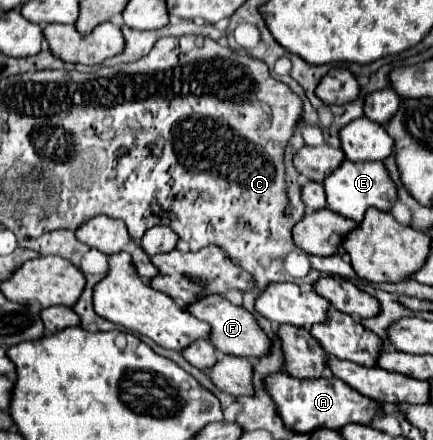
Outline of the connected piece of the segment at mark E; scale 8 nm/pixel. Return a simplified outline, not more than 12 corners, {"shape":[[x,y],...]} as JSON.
{"shape":[[343,161],[325,181],[327,207],[361,221],[389,211],[395,185],[381,161]]}

